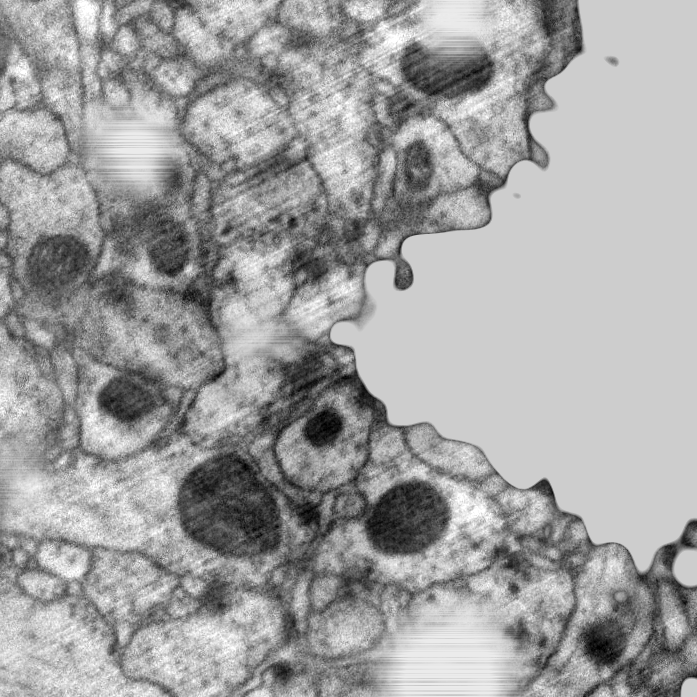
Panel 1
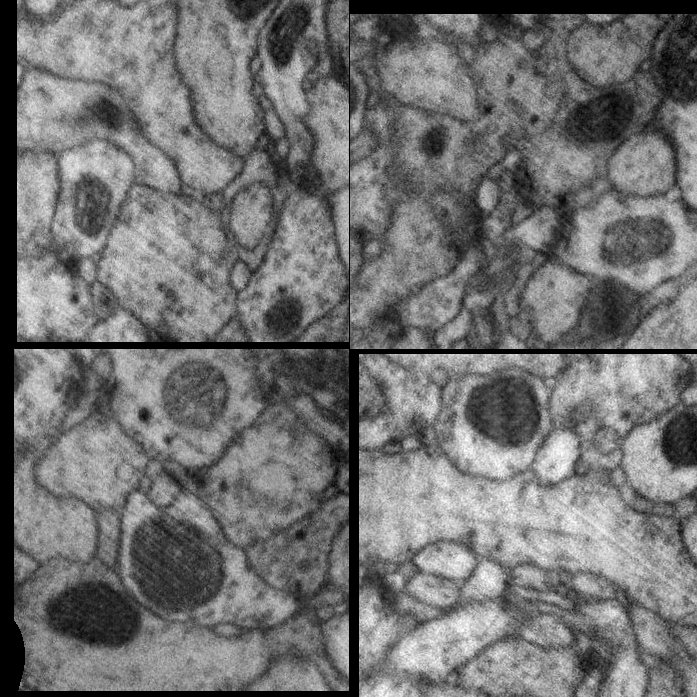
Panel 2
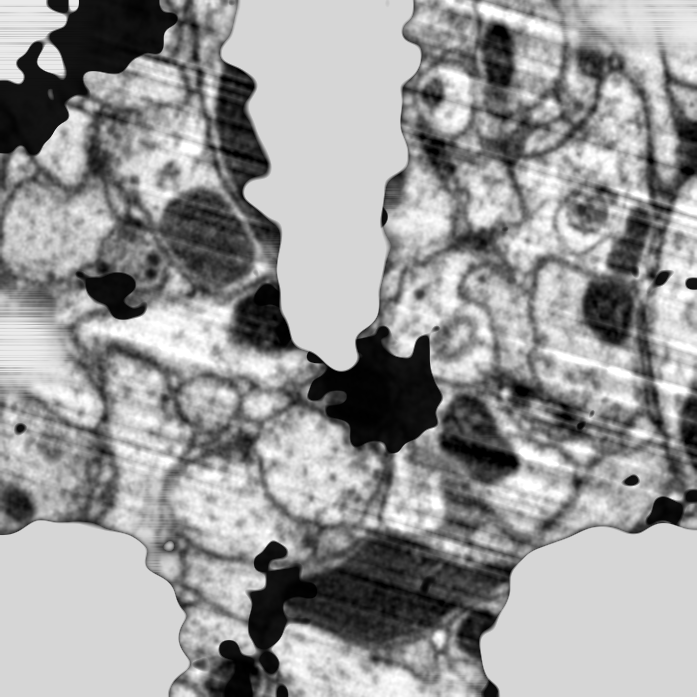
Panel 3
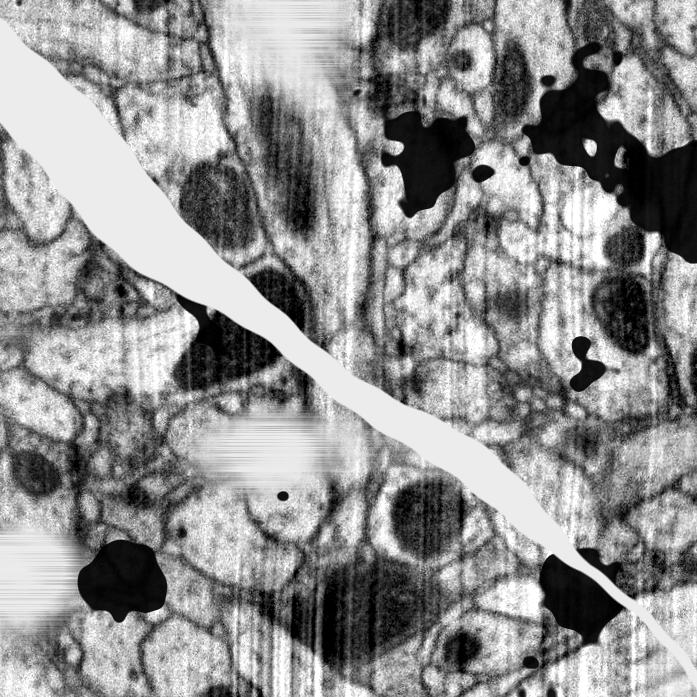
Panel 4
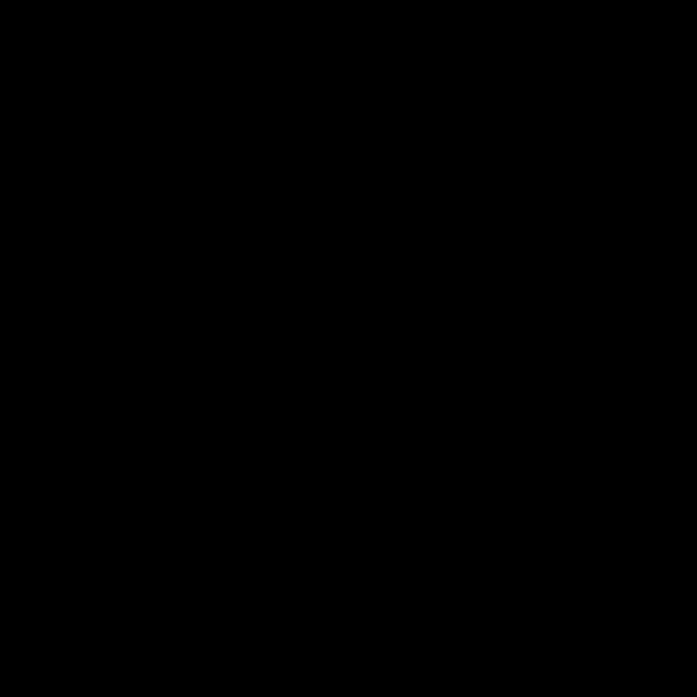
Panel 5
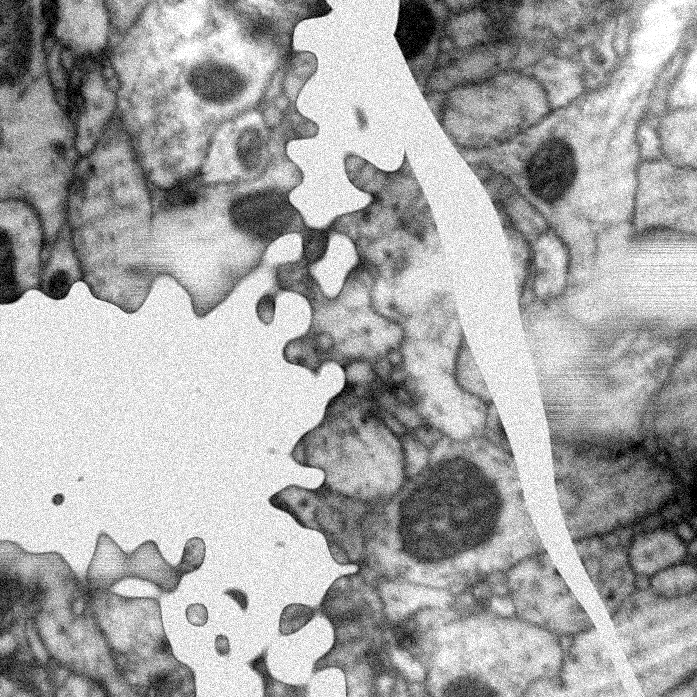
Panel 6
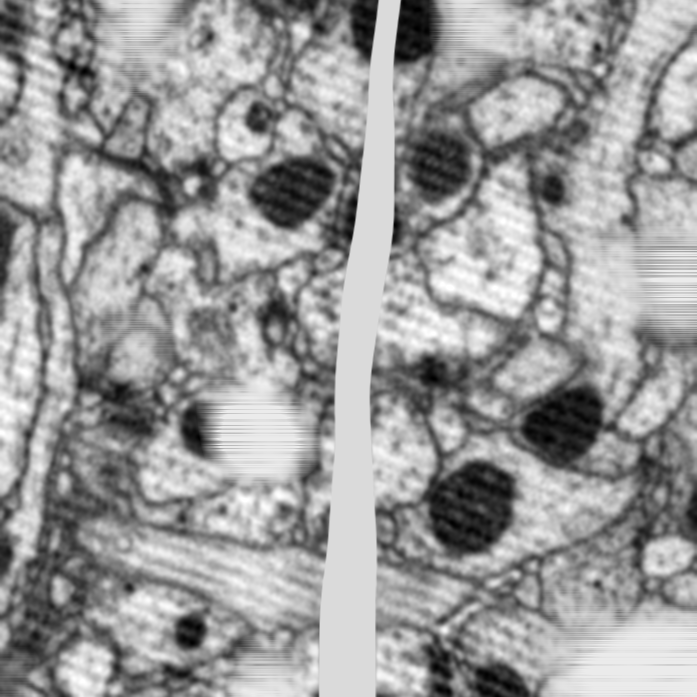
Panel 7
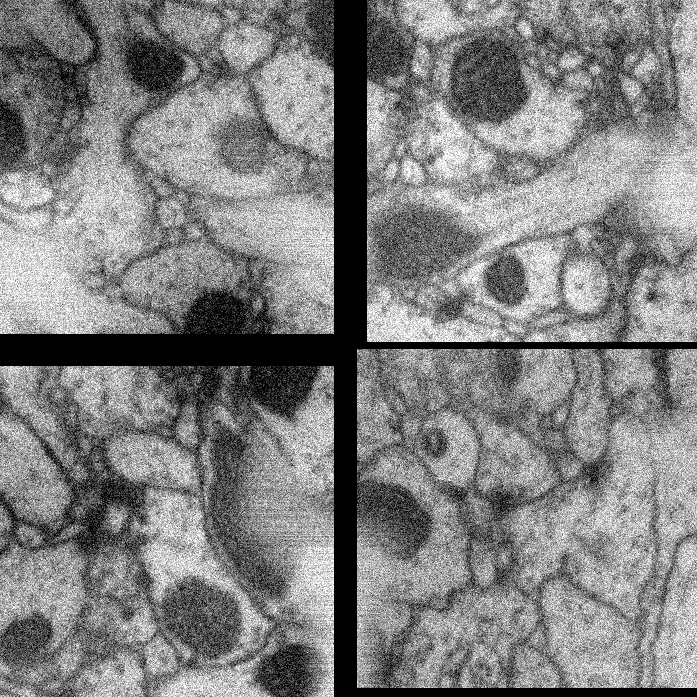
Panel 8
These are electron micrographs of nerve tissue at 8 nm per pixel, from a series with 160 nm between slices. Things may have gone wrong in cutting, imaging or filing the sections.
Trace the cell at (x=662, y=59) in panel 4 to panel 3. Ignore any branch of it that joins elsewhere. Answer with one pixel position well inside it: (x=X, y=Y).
(x=692, y=104)

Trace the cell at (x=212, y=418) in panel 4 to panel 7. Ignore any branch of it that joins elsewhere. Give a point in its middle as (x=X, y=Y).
(x=539, y=367)

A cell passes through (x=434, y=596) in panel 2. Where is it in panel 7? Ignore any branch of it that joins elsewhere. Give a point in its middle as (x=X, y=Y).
(x=686, y=589)

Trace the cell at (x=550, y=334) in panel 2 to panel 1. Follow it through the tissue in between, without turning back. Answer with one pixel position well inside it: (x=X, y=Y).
(x=509, y=621)

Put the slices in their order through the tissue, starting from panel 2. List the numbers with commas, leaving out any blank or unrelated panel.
2, 1, 6, 7, 8, 3, 4

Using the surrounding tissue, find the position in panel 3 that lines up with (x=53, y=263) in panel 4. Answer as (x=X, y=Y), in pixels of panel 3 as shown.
(x=82, y=229)

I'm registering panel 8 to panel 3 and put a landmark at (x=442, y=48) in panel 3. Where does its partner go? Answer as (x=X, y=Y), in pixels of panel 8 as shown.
(x=450, y=387)

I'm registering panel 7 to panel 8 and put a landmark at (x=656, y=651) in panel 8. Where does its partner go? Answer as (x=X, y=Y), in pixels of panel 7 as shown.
(x=37, y=311)

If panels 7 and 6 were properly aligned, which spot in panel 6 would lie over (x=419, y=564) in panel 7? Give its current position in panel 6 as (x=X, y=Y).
(x=376, y=569)

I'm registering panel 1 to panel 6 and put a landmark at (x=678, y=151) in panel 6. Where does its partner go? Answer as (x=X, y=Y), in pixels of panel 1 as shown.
(x=45, y=162)

